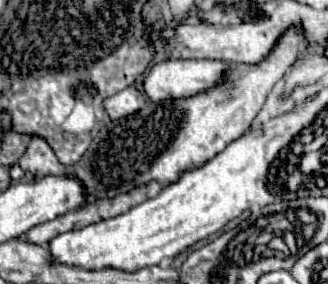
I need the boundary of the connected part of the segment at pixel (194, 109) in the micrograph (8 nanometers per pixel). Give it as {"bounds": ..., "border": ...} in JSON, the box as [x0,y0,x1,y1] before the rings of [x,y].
{"bounds":[20,26,306,198],"border":[[[292,26],[278,40],[266,60],[258,64],[236,64],[228,70],[226,80],[212,90],[182,100],[148,102],[132,116],[106,124],[92,140],[86,154],[74,166],[62,166],[52,148],[42,138],[32,138],[30,146],[20,158],[20,168],[32,172],[36,178],[46,174],[74,174],[86,186],[86,198],[114,198],[156,180],[162,186],[178,182],[182,170],[194,170],[222,152],[230,142],[240,138],[260,112],[272,86],[294,64],[306,40],[298,26]]]}

